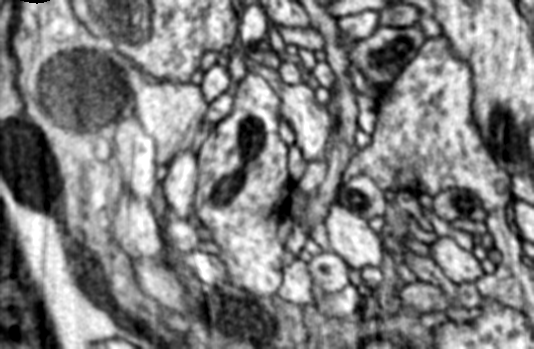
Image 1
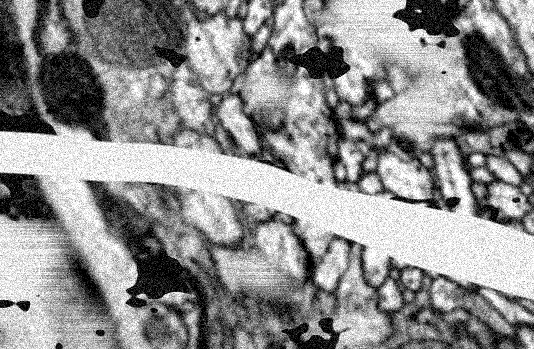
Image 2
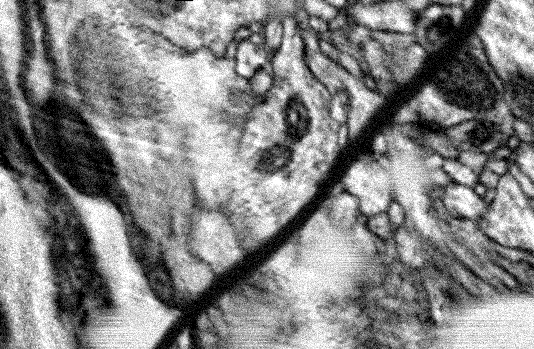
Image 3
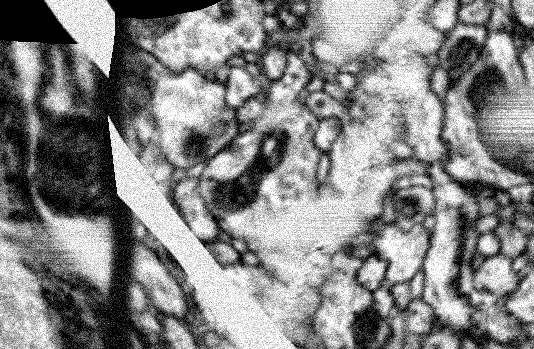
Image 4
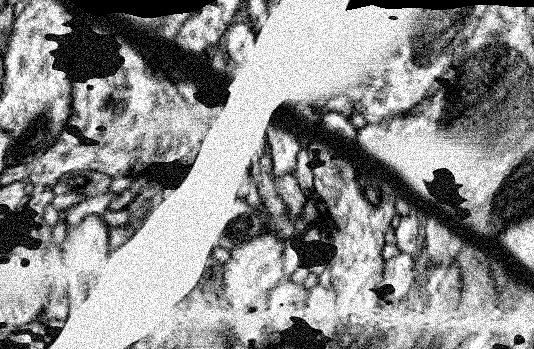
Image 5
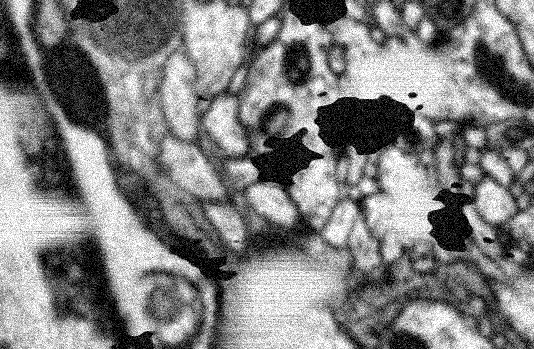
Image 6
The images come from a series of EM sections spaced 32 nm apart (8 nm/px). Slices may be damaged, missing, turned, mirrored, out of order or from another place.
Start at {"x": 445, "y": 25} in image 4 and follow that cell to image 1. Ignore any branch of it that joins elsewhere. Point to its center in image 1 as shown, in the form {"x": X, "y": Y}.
{"x": 358, "y": 27}

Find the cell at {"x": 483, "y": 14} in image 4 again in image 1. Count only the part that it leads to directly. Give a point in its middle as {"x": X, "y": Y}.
{"x": 398, "y": 15}

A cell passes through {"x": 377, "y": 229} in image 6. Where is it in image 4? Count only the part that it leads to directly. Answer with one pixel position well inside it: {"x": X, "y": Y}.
{"x": 371, "y": 274}

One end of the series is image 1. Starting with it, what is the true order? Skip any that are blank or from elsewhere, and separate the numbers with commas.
1, 5, 6, 2, 3, 4

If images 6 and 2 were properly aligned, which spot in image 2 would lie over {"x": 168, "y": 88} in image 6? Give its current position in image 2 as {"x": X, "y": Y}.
{"x": 175, "y": 87}

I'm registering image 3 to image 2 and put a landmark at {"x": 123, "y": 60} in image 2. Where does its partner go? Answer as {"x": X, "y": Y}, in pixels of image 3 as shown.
{"x": 117, "y": 109}

